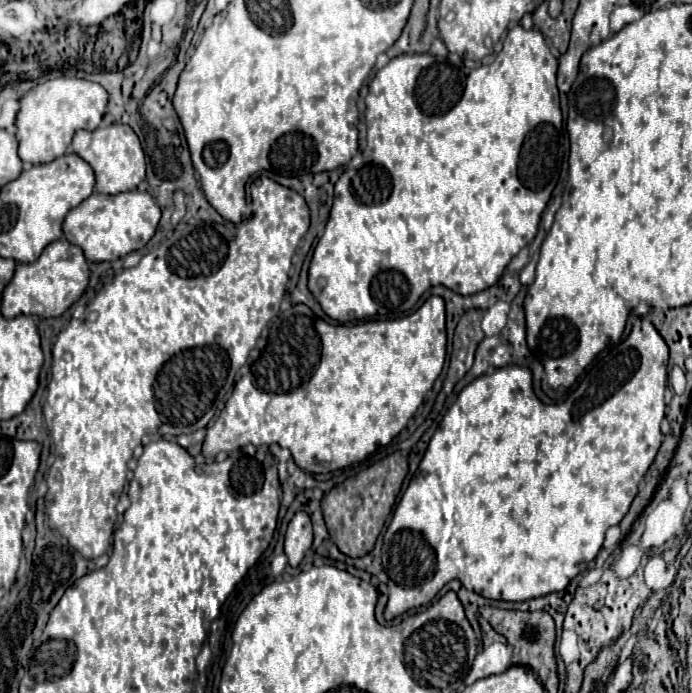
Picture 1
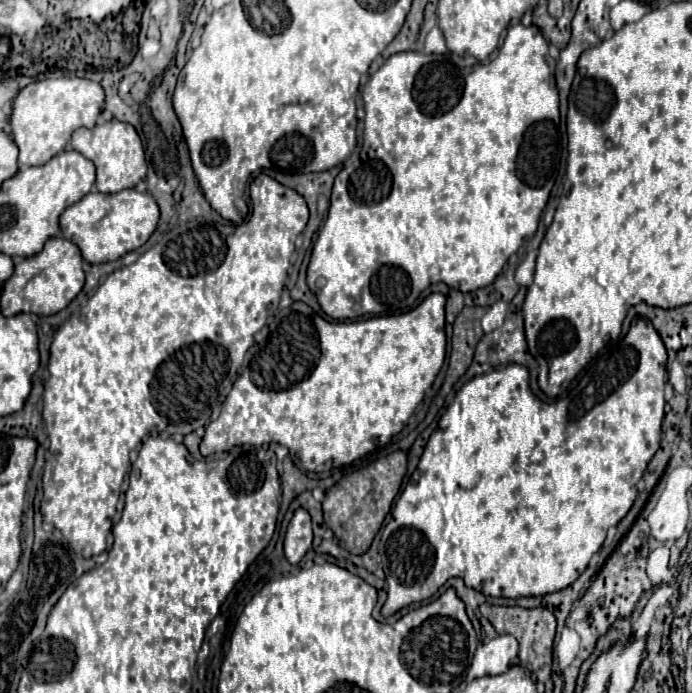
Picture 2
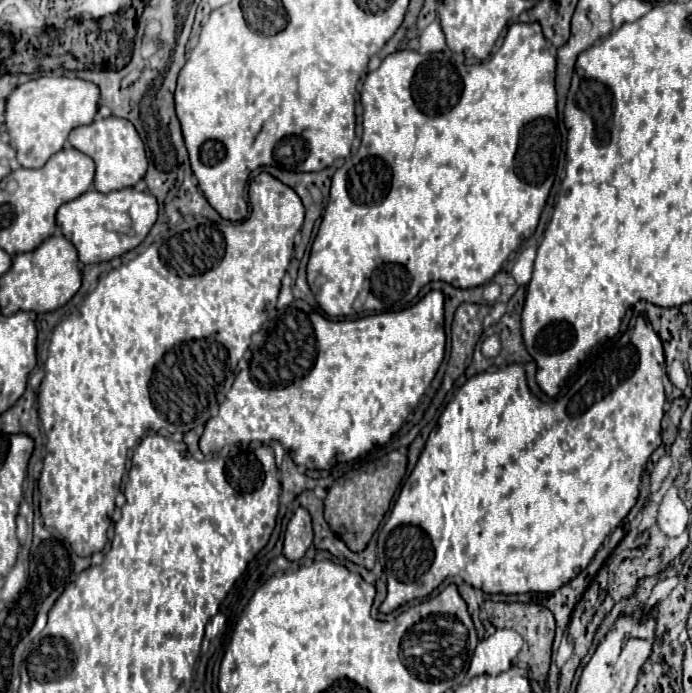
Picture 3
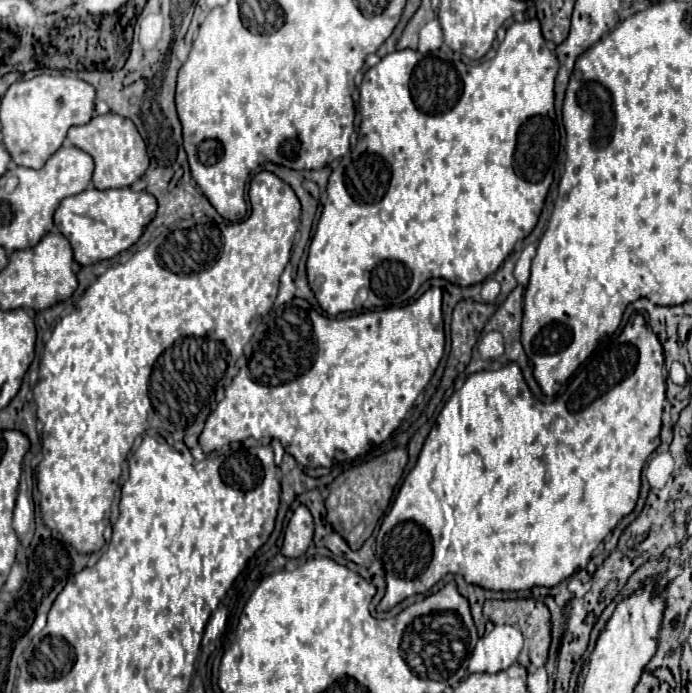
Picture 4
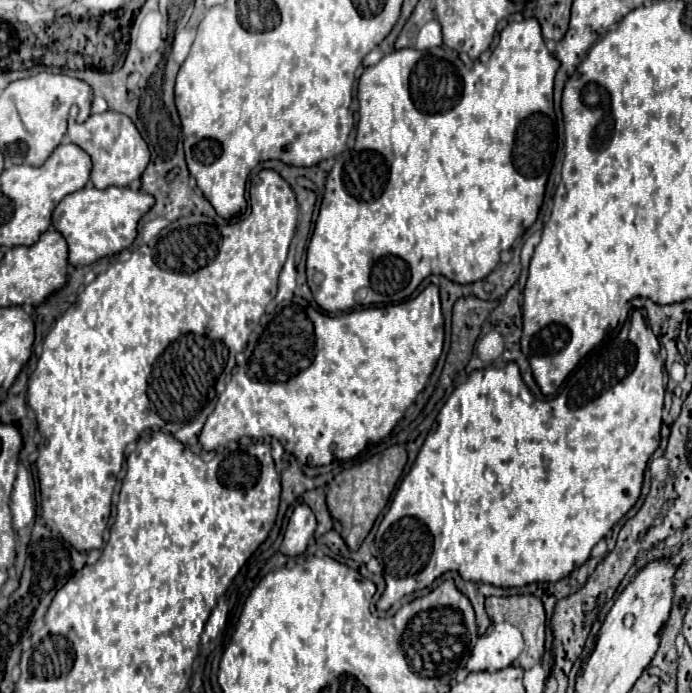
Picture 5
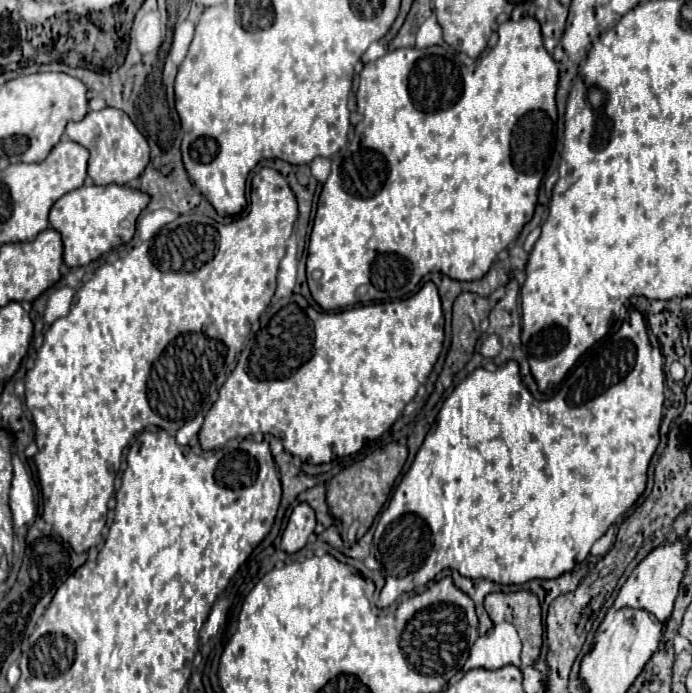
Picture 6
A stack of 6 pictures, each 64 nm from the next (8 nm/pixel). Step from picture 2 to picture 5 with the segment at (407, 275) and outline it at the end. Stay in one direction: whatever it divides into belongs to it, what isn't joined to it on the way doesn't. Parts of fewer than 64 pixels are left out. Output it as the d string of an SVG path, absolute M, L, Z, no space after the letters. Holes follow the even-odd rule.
M528 18L522 22L510 22L502 34L496 50L488 58L488 62L476 62L472 68L466 68L458 56L448 50L446 46L432 48L426 52L414 50L414 48L402 48L386 54L378 64L368 66L364 74L360 76L358 84L358 102L360 102L360 122L358 122L358 140L354 142L352 150L360 150L360 154L354 154L350 150L350 156L342 156L338 164L330 170L330 176L326 180L326 194L320 206L320 214L316 220L316 228L310 240L310 246L306 249L306 275L307 283L314 294L314 300L318 306L330 314L346 312L356 308L356 294L366 288L372 290L372 300L382 306L400 304L408 300L420 282L430 276L446 276L448 280L456 284L472 284L478 280L484 280L500 262L500 252L510 250L512 244L536 222L546 182L552 168L552 154L550 154L550 142L554 136L554 104L552 104L552 88L554 88L554 76L558 70L558 60L548 52L540 24L536 18Z

